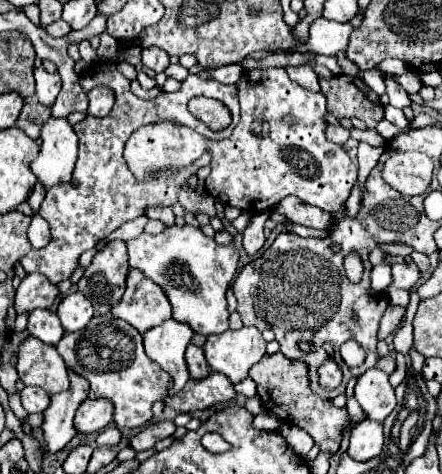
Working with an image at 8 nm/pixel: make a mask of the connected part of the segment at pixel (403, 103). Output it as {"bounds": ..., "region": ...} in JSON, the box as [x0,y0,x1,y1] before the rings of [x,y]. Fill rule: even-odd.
{"bounds":[385,75,411,109],"region":[[[389,75],[389,77],[387,77],[385,85],[387,85],[389,103],[391,103],[393,107],[399,107],[399,109],[403,109],[403,107],[409,107],[409,105],[411,105],[411,101],[409,101],[409,95],[405,93],[405,89],[403,89],[403,87],[401,87],[397,81],[393,81],[393,75]]]}

